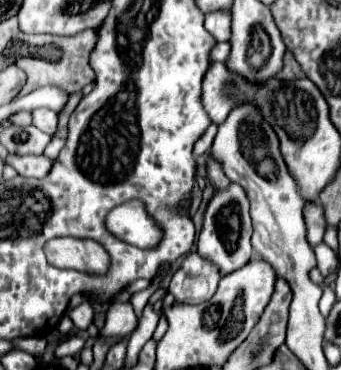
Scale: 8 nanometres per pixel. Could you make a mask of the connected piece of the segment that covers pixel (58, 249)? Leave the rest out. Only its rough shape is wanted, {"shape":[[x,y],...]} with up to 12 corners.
{"shape":[[52,239],[44,247],[60,269],[102,273],[108,253],[92,239]]}

